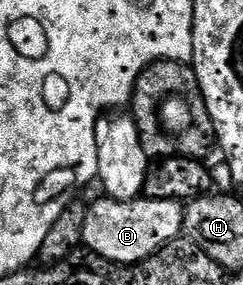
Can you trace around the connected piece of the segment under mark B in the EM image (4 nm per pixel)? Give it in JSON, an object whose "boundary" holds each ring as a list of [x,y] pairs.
{"boundary":[[[100,197],[87,208],[82,246],[95,255],[105,257],[111,263],[143,263],[150,255],[156,255],[166,243],[171,243],[184,234],[184,210],[184,204],[178,199],[161,201],[140,197],[120,201]]]}

